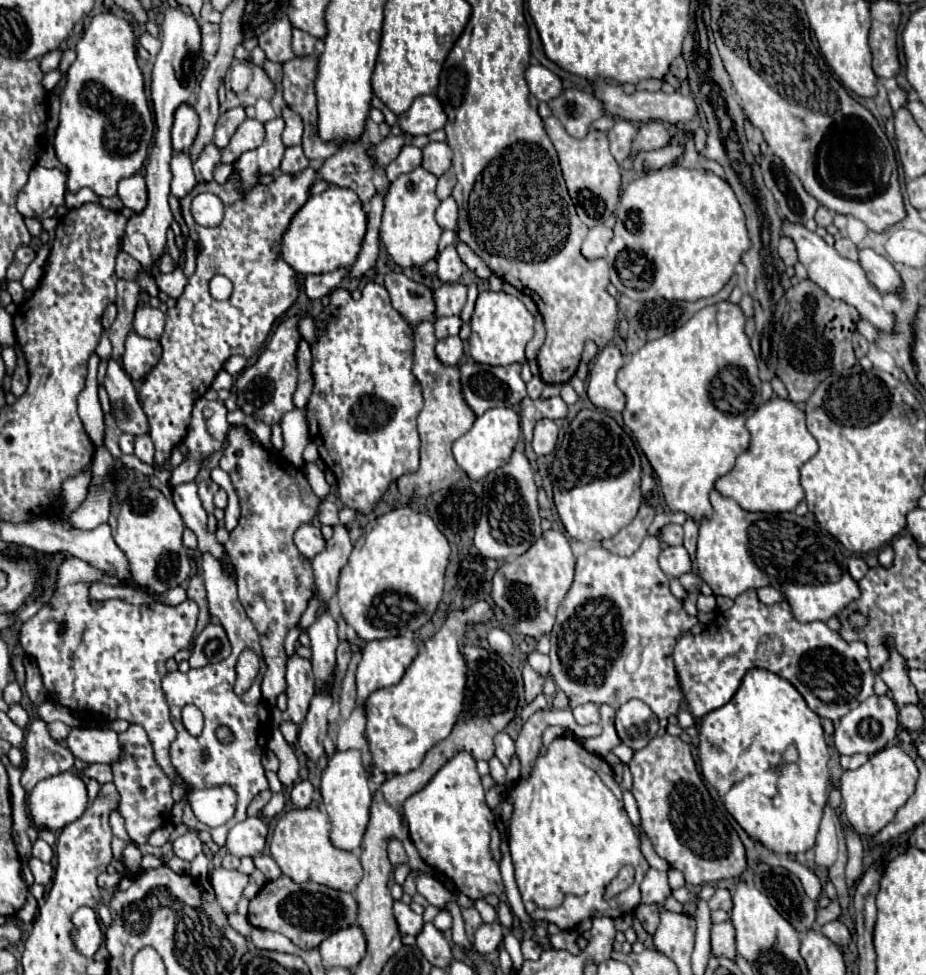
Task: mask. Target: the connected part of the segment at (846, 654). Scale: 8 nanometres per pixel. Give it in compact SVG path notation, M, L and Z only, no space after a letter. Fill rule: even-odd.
M756 590L740 594L734 600L734 606L720 612L702 634L686 634L674 648L674 664L682 678L682 692L686 700L686 706L682 708L692 712L696 720L724 706L736 694L742 676L750 668L776 672L792 682L818 716L840 720L846 714L846 708L854 708L874 694L876 674L870 666L862 666L862 660L866 658L868 650L864 642L846 642L824 622L800 624L786 600L766 606L758 600ZM822 694L830 694L832 698L826 700Z

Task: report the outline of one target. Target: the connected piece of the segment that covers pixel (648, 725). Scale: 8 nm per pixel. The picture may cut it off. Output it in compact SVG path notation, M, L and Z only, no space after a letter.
M630 700L616 712L616 732L622 744L632 750L644 748L658 732L658 718L652 714L648 704L640 700Z

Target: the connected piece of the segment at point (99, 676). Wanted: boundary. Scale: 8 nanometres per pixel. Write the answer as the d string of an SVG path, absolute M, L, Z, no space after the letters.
M70 556L68 560L64 560L58 568L58 590L54 594L54 598L44 604L36 616L32 616L30 620L26 620L22 624L20 630L20 644L24 648L24 652L28 656L34 656L42 678L44 678L44 686L48 690L48 700L58 702L62 706L66 706L68 710L72 710L78 718L94 718L94 720L104 720L104 722L112 722L116 718L122 718L130 724L140 724L154 748L154 758L160 764L160 768L164 770L164 774L170 778L172 784L180 784L184 786L186 794L180 802L174 802L172 806L172 822L178 826L182 824L182 810L184 804L190 804L196 818L200 822L204 822L206 826L222 826L226 824L232 816L234 816L234 808L236 808L236 792L230 786L216 786L216 788L208 788L208 790L192 790L192 786L188 786L178 770L172 766L170 762L170 744L176 738L176 730L170 722L170 712L168 712L168 702L164 698L162 692L162 678L166 674L166 660L172 658L178 650L186 648L192 640L194 628L196 628L196 620L198 620L198 606L192 600L186 600L178 606L168 606L162 602L150 602L150 604L140 604L140 606L132 606L128 602L122 600L106 600L106 602L94 602L88 598L88 586L96 580L102 580L106 584L118 584L118 580L110 574L104 574L100 570L96 570L94 566L90 566L84 560L78 560L74 556Z

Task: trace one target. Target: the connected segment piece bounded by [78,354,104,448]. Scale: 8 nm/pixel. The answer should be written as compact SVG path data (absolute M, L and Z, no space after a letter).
M96 354L88 362L86 388L78 396L78 414L82 418L82 424L88 432L88 436L100 448L102 442L104 442L104 414L102 414L102 408L100 408L100 402L98 402L98 382L96 382L98 362L100 360L98 360Z

